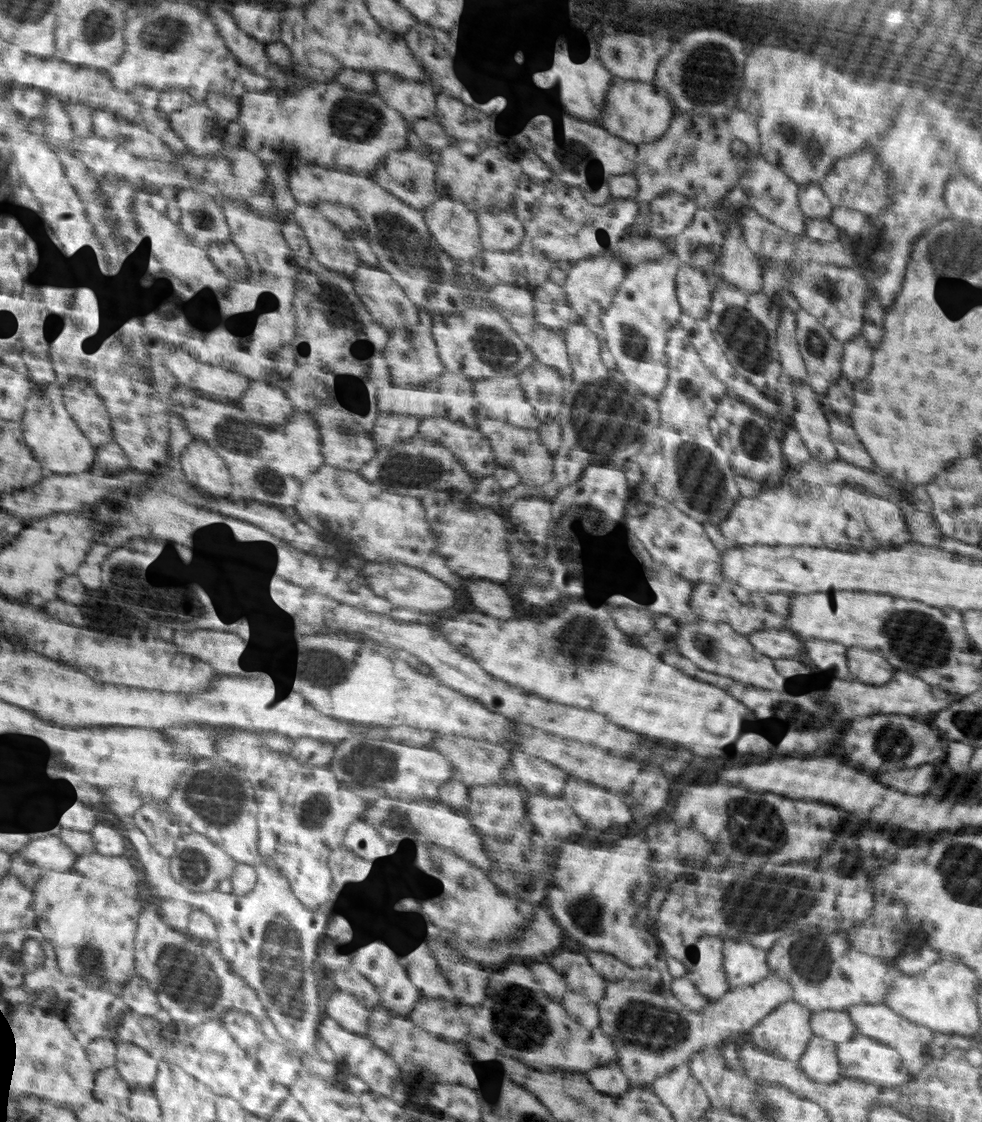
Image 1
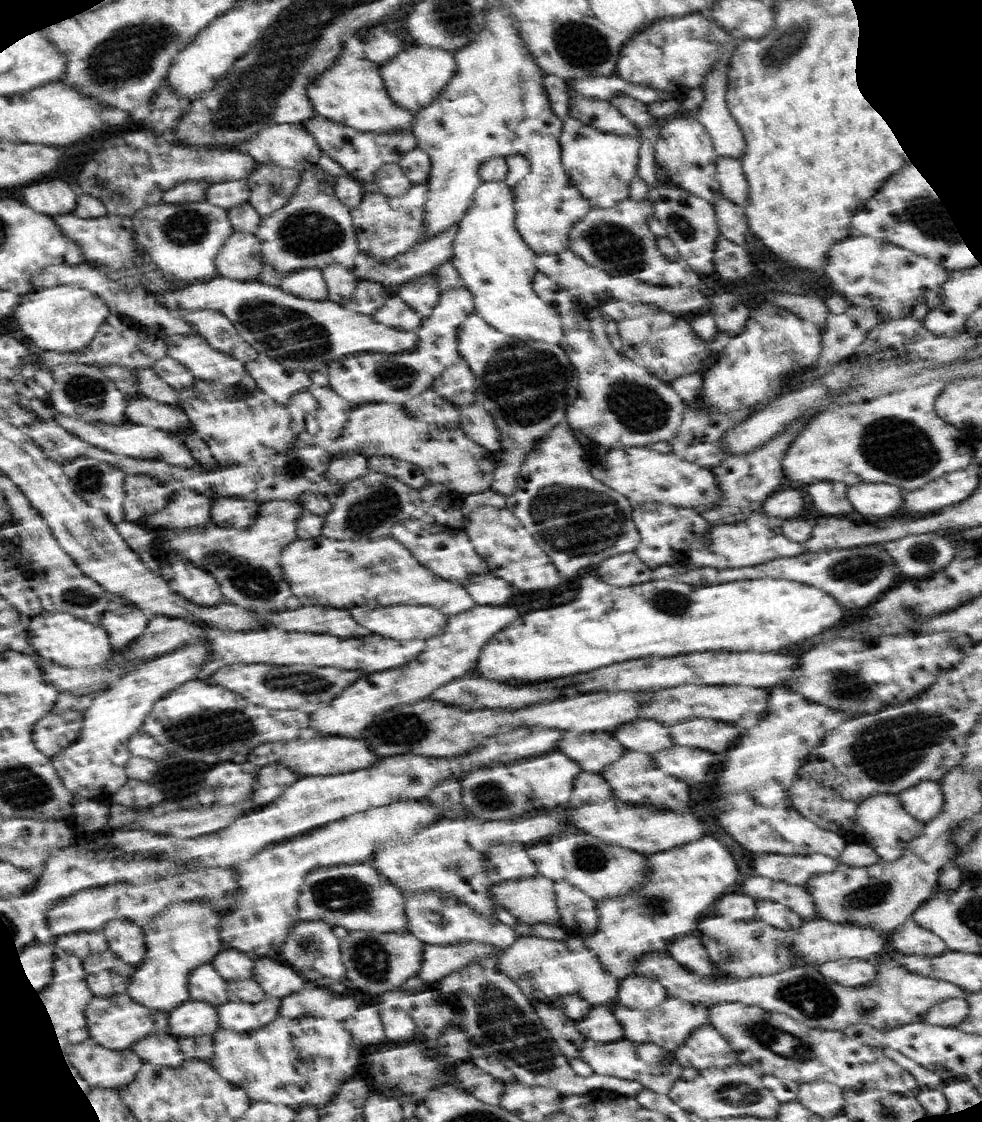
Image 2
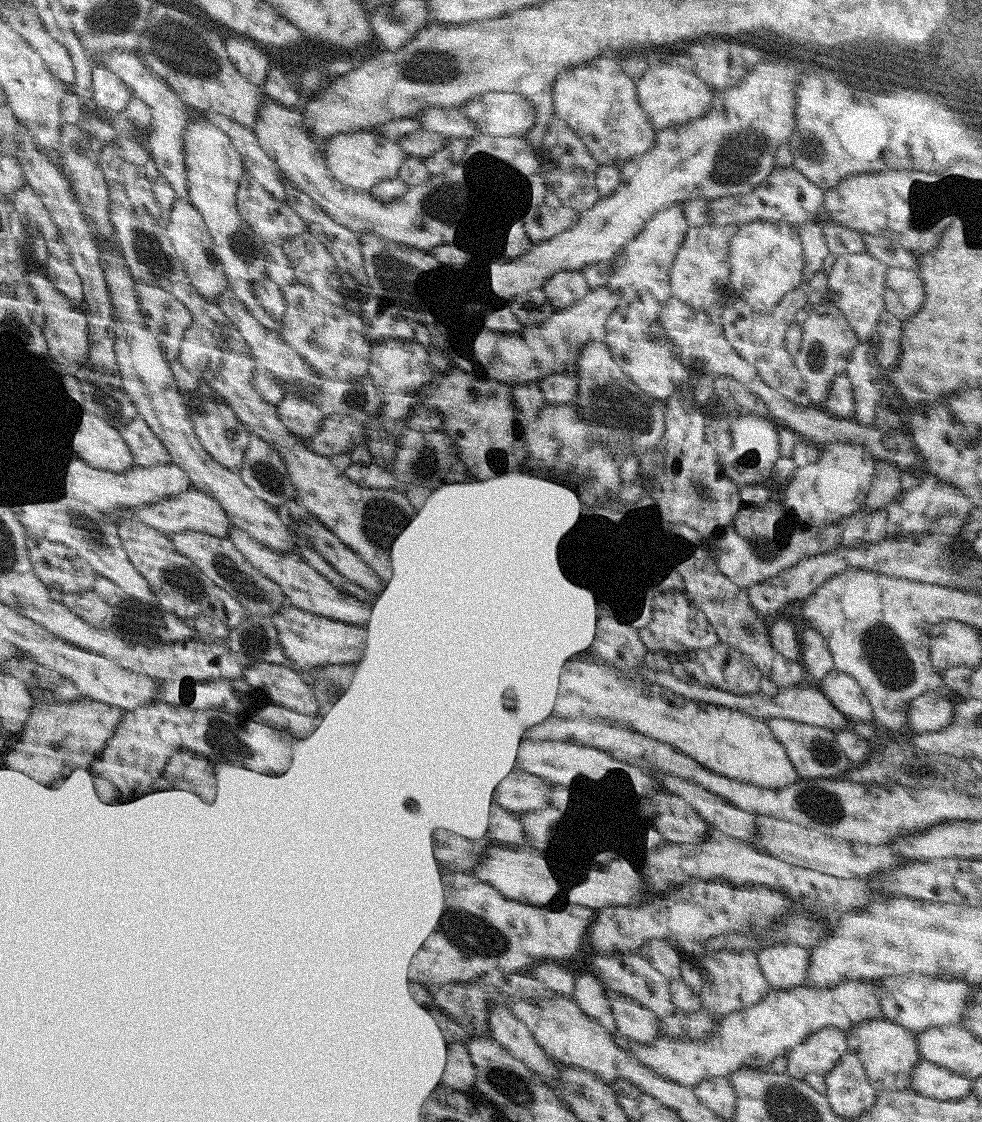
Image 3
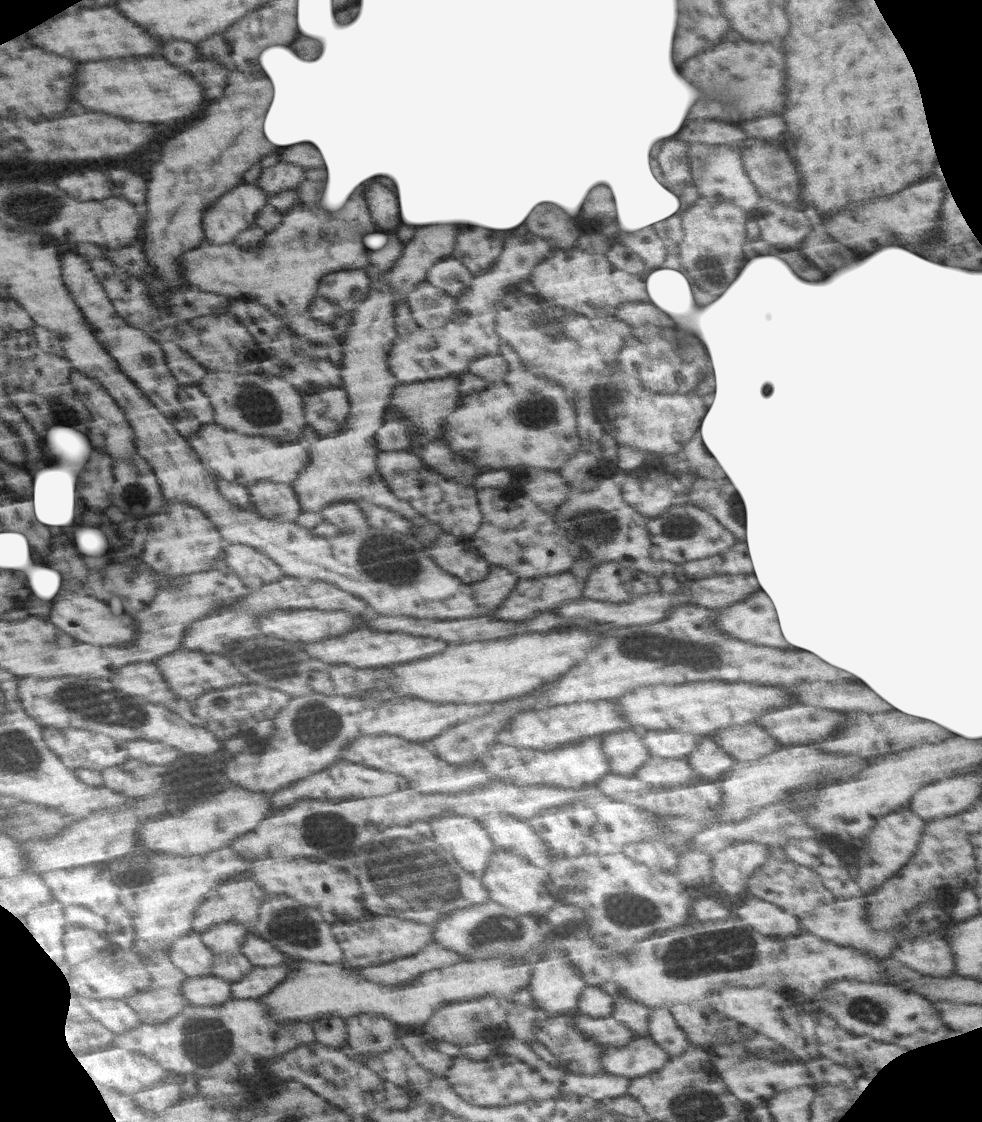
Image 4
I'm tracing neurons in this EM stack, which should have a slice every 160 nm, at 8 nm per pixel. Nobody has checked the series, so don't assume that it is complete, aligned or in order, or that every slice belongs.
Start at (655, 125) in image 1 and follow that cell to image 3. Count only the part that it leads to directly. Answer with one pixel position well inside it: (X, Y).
(671, 97)

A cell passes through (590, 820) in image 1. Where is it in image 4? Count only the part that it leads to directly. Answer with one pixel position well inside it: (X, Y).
(749, 742)

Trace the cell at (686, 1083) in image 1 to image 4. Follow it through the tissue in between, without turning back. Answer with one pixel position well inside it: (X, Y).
(931, 954)

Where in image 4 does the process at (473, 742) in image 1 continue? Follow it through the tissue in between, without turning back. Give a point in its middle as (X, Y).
(626, 751)

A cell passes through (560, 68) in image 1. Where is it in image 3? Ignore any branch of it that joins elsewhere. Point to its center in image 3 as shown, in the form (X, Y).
(599, 103)

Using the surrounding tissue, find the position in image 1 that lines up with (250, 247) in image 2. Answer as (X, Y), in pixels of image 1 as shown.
(421, 169)

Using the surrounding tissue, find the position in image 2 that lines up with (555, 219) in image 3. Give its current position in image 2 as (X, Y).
(390, 222)

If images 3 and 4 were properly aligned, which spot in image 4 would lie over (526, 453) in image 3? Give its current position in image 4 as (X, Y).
(473, 444)

